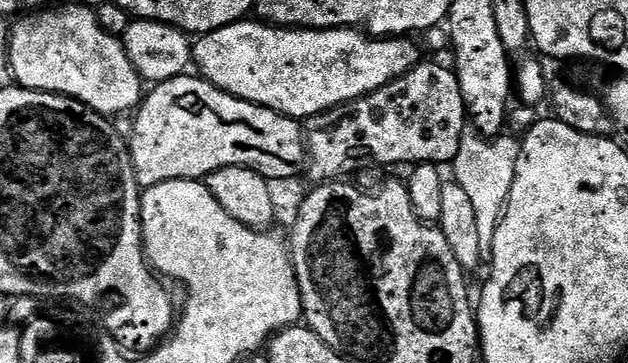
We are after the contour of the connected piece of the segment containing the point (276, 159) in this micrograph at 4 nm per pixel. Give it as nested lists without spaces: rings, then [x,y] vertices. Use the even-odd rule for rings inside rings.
[[[192,74],[180,75],[176,78],[171,78],[169,81],[157,83],[151,90],[153,91],[149,95],[147,93],[143,97],[143,100],[135,113],[134,117],[136,117],[136,120],[132,128],[132,138],[130,134],[128,140],[136,179],[143,189],[148,189],[164,182],[172,182],[174,179],[186,179],[188,181],[202,180],[209,176],[209,174],[217,171],[218,168],[230,166],[249,167],[251,170],[258,172],[263,178],[269,180],[275,180],[275,178],[292,178],[296,174],[296,166],[301,165],[300,167],[303,167],[305,165],[308,157],[306,130],[295,118],[287,118],[285,114],[267,110],[265,106],[254,105],[252,102],[243,101],[238,97],[232,97],[203,78]]]

